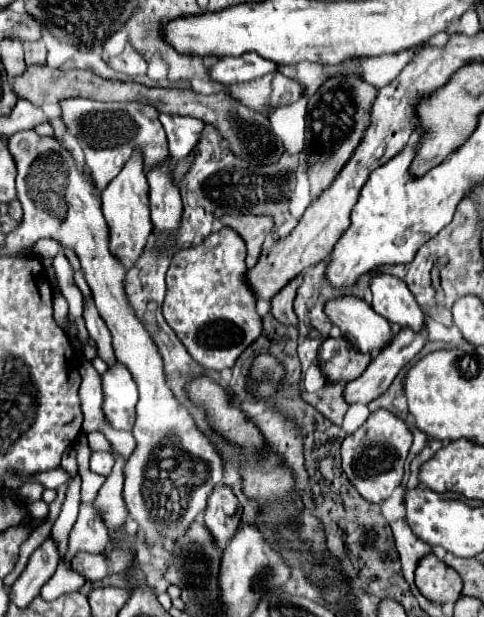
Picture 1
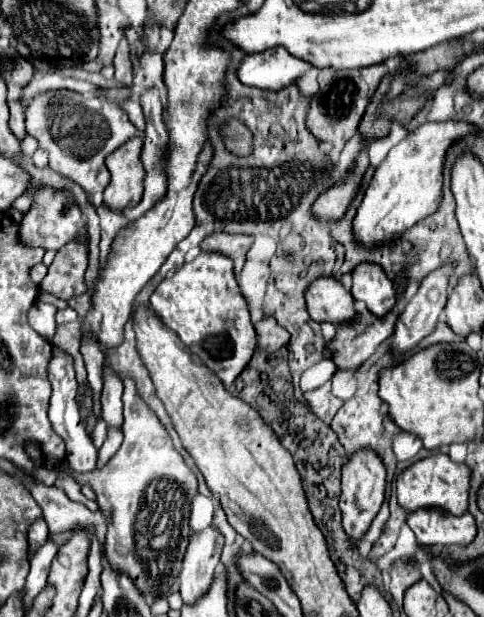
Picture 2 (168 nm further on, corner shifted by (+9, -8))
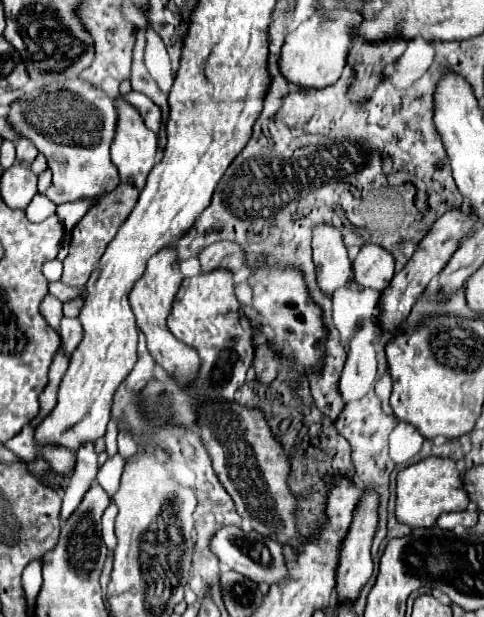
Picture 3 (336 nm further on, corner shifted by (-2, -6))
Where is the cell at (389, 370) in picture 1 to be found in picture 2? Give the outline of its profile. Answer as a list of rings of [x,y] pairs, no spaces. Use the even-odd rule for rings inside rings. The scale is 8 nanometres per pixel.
[[[447,262],[443,266],[439,266],[437,270],[429,272],[423,280],[421,286],[417,290],[417,294],[413,296],[413,300],[405,306],[405,310],[401,312],[397,324],[395,324],[395,334],[393,334],[393,342],[391,342],[391,350],[393,354],[401,354],[411,350],[413,346],[417,346],[419,340],[423,340],[425,336],[429,336],[435,330],[435,324],[439,320],[439,314],[443,312],[445,304],[447,304],[447,296],[449,296],[449,280],[453,276],[455,270],[455,262]]]

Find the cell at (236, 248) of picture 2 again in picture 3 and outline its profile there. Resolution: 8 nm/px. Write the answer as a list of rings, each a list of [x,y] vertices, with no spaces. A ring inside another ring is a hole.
[[[216,242],[212,246],[206,246],[198,258],[202,264],[202,272],[212,272],[218,268],[238,272],[244,266],[246,254],[244,248],[236,246],[236,242]]]

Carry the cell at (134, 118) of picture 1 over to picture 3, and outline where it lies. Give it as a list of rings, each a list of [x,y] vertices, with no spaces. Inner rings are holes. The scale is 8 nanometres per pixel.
[[[74,80],[56,94],[28,92],[12,104],[8,122],[48,158],[54,178],[44,196],[54,204],[102,196],[118,186],[118,172],[110,160],[110,144],[116,136],[116,104],[102,88]]]

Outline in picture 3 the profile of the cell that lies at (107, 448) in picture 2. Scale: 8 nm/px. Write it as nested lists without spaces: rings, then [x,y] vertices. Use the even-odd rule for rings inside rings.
[[[114,454],[112,458],[108,458],[100,470],[98,470],[98,484],[108,492],[108,496],[112,496],[118,490],[120,484],[120,476],[122,476],[122,468],[124,468],[124,458],[120,454]]]

